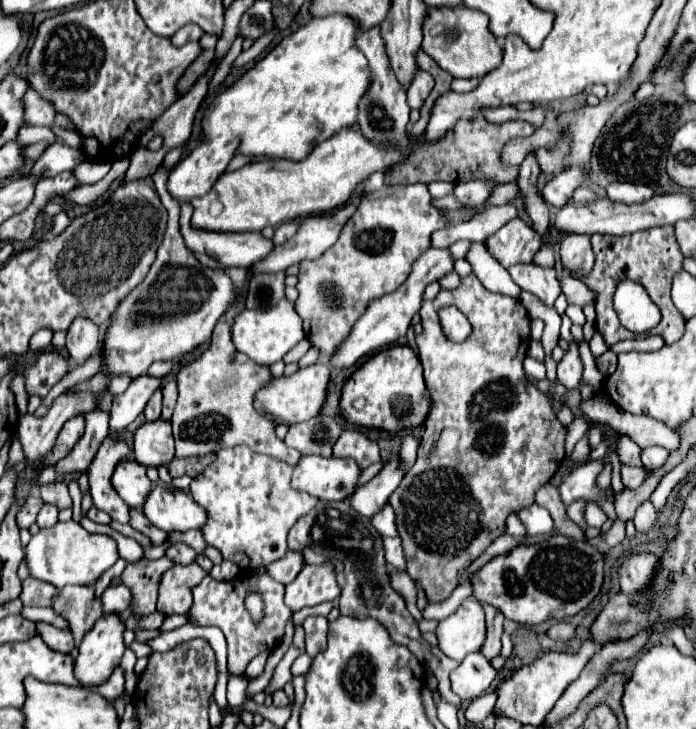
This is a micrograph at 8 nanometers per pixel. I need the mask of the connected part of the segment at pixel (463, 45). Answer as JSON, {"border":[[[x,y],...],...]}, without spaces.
{"border":[[[458,4],[456,8],[428,8],[422,32],[422,50],[454,78],[482,78],[500,64],[502,48],[488,30],[488,16],[480,10],[466,8],[464,4]]]}

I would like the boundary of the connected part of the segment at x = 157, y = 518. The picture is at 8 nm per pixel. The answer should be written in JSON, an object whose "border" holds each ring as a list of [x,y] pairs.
{"border":[[[158,484],[146,504],[144,504],[146,518],[164,532],[186,532],[186,530],[200,530],[204,520],[208,520],[208,512],[200,508],[192,500],[190,494],[182,490],[172,490],[166,484]]]}

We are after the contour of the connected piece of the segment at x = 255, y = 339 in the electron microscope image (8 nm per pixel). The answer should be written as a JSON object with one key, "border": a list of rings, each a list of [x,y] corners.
{"border":[[[280,300],[280,304],[268,308],[268,310],[242,310],[232,324],[232,342],[238,352],[244,352],[250,360],[256,364],[270,366],[284,358],[284,354],[294,348],[300,340],[304,340],[302,320],[298,312],[294,310],[294,304],[290,300]]]}

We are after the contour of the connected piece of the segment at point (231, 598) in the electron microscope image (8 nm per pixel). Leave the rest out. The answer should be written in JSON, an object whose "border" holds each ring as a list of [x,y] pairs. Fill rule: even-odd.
{"border":[[[260,572],[254,578],[254,582],[250,582],[246,578],[218,582],[214,578],[206,576],[198,586],[192,588],[192,596],[194,596],[194,602],[192,602],[192,608],[188,610],[190,620],[200,626],[218,626],[228,640],[228,672],[230,674],[244,674],[246,666],[250,664],[250,660],[254,656],[258,656],[264,650],[274,650],[274,646],[284,636],[284,628],[286,628],[288,620],[292,618],[292,610],[284,604],[284,584],[274,582],[266,572]],[[252,584],[258,590],[262,590],[262,594],[264,594],[266,616],[264,616],[262,624],[254,624],[250,618],[250,612],[244,606],[244,598]]]}

